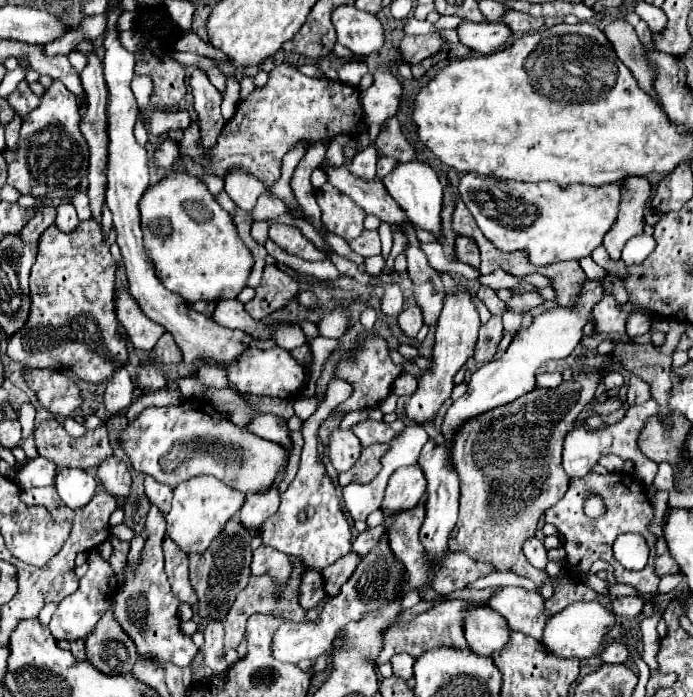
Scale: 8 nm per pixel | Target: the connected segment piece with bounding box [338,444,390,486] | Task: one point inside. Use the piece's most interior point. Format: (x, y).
(364, 470)

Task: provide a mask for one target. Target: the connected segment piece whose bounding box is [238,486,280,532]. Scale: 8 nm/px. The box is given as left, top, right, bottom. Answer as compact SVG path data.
M276 486L266 494L250 494L246 496L246 502L240 508L238 518L242 520L242 526L246 526L252 532L258 532L262 522L266 522L266 518L270 518L270 514L278 510L278 504L280 496L276 492Z

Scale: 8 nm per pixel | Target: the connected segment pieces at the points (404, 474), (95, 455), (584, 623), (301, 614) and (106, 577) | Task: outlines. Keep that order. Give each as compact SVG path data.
M418 464L398 468L388 482L382 510L394 512L394 510L414 508L422 498L424 490L426 490L426 476Z
M44 420L34 430L34 442L36 442L38 454L44 456L44 458L50 458L60 468L72 466L72 468L82 468L82 470L94 470L94 468L98 468L98 462L102 462L102 460L112 456L112 446L110 446L110 440L108 440L106 424L100 424L94 430L88 430L82 438L74 438L74 436L70 436L64 430L62 422L58 422L58 420Z
M574 602L548 620L548 624L544 628L542 644L556 656L592 658L604 650L604 646L608 642L608 634L614 626L618 626L614 612L606 606L602 606L600 602Z
M290 558L292 564L292 572L290 572L290 582L286 582L286 586L278 592L278 584L274 584L274 578L270 578L270 574L262 574L262 576L250 576L248 586L236 596L234 606L230 608L224 628L226 628L226 636L224 636L224 646L226 648L238 648L238 644L242 642L244 636L244 626L246 620L252 614L270 614L272 618L282 618L284 622L306 622L306 614L308 610L300 606L298 602L298 586L304 574L304 566L302 566L302 558Z
M96 550L88 552L88 572L86 576L80 580L78 590L72 596L66 596L60 604L58 610L54 612L52 620L50 620L50 632L56 640L78 640L78 638L86 638L88 632L94 630L96 622L102 618L106 606L112 602L116 594L116 578L114 572L110 568L108 562L104 562L100 558L100 554Z

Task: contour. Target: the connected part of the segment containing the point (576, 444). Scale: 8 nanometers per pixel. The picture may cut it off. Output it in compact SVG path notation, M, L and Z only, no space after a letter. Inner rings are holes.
M650 398L648 402L640 404L640 406L630 406L628 412L626 412L626 418L614 426L604 426L600 430L588 430L582 422L574 424L570 434L566 434L566 442L564 442L564 452L562 452L562 466L566 470L568 476L572 478L582 478L590 472L590 468L598 462L600 456L604 454L616 454L624 460L632 460L634 462L634 472L636 472L636 478L648 488L652 486L652 480L658 472L658 466L656 462L648 460L640 450L638 450L638 444L636 444L636 436L640 432L640 428L644 426L644 420L650 416L650 414L656 414L658 412L658 402L654 402L654 398Z

